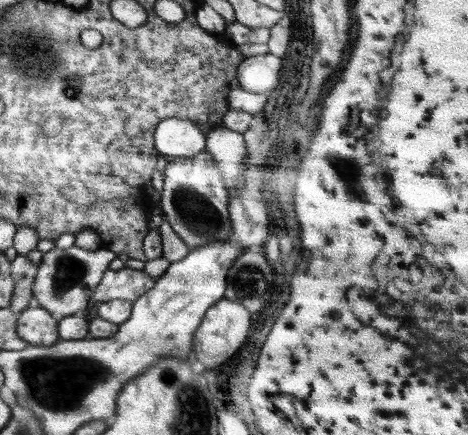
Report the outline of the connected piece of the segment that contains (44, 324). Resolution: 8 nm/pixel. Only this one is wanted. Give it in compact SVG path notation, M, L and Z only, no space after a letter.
M41 306L25 308L17 318L17 333L34 346L52 346L60 339L58 321Z

